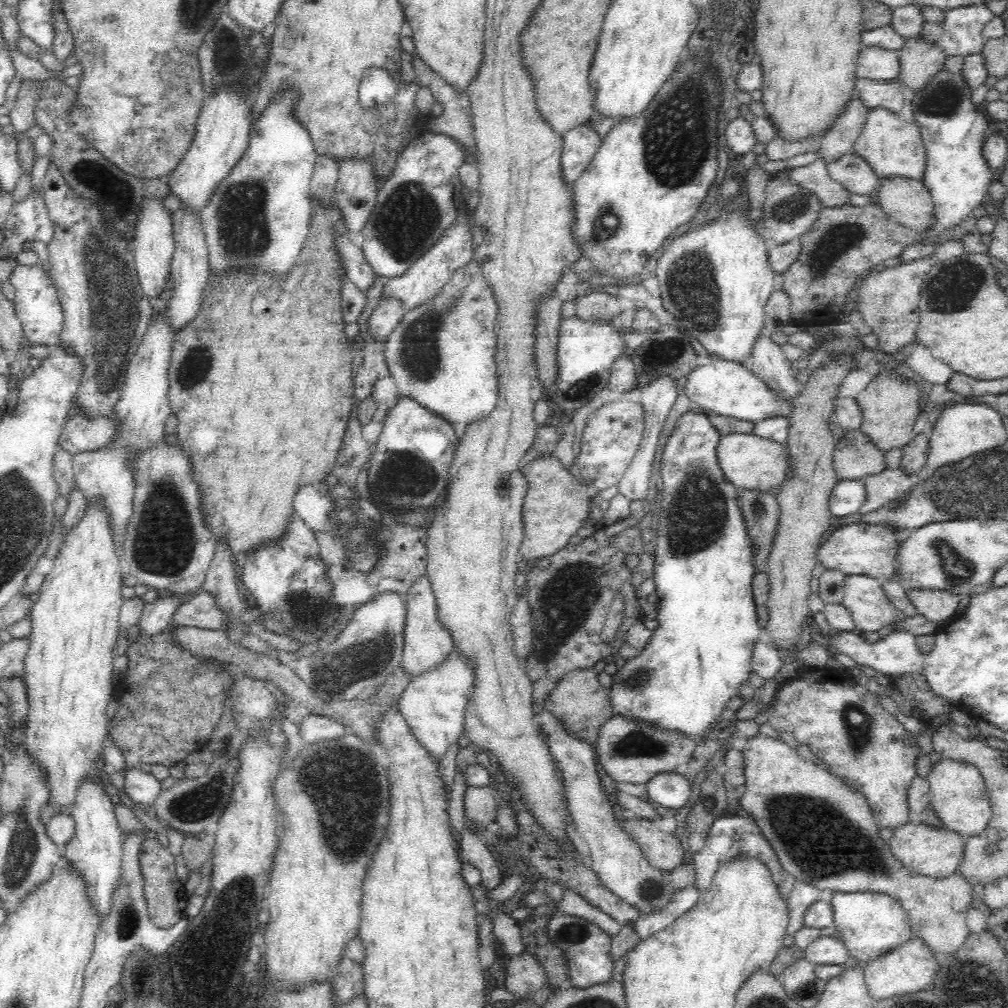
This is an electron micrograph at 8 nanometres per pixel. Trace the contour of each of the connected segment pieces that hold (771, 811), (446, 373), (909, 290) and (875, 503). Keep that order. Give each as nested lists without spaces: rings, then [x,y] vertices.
[[[758,732],[747,739],[741,753],[744,765],[744,786],[746,787],[746,791],[741,794],[739,804],[741,808],[755,820],[755,823],[762,831],[762,834],[768,839],[768,842],[780,863],[781,869],[784,870],[784,872],[791,874],[797,881],[806,882],[812,886],[818,887],[820,890],[826,890],[826,888],[829,888],[834,892],[844,893],[868,891],[876,894],[887,894],[888,896],[895,898],[908,913],[910,924],[912,925],[913,936],[919,938],[926,946],[928,946],[928,948],[935,954],[939,963],[943,958],[948,958],[948,956],[956,954],[956,952],[966,944],[969,936],[969,930],[966,926],[966,916],[973,904],[973,899],[970,895],[972,886],[959,875],[959,872],[954,872],[954,874],[950,874],[950,876],[947,876],[946,878],[926,878],[925,876],[910,874],[910,871],[906,870],[906,867],[899,860],[894,858],[887,842],[883,841],[878,836],[879,827],[874,820],[872,811],[870,811],[866,799],[864,799],[861,794],[855,792],[855,790],[852,790],[851,786],[842,784],[840,778],[837,778],[827,770],[824,770],[822,765],[816,764],[813,761],[809,761],[798,755],[796,749],[790,747],[787,743],[784,743],[784,741],[781,741],[779,737],[762,735],[762,733]]]
[[[472,258],[468,264],[456,270],[446,282],[440,294],[424,306],[404,313],[394,332],[384,346],[384,358],[389,376],[396,385],[395,400],[411,398],[435,416],[449,422],[462,435],[474,422],[486,420],[498,404],[498,365],[496,365],[496,322],[498,303],[494,289],[484,278],[480,261]]]
[[[930,255],[924,258],[901,262],[894,267],[880,267],[871,270],[862,277],[856,302],[856,308],[862,314],[864,324],[878,340],[878,349],[884,354],[904,351],[906,346],[916,339],[916,330],[920,323],[920,292],[924,276],[936,266],[936,260]]]
[[[900,467],[882,469],[878,474],[869,474],[861,478],[864,485],[864,502],[860,505],[860,514],[880,508],[883,504],[900,498],[910,486],[918,481],[917,475],[910,476]]]

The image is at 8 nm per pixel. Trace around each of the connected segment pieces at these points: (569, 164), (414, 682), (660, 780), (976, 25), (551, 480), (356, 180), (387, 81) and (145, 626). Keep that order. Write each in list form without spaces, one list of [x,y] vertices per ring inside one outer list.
[[[590,122],[580,124],[564,134],[560,166],[566,187],[576,183],[588,169],[600,143],[601,139],[594,133]]]
[[[453,650],[453,654],[449,655],[449,660],[442,667],[410,679],[399,698],[397,710],[414,738],[434,762],[444,760],[450,747],[457,744],[458,739],[463,736],[464,709],[473,689],[473,671],[474,665]]]
[[[664,771],[655,774],[646,784],[650,802],[678,810],[689,801],[692,781],[686,774]]]
[[[982,3],[948,9],[944,11],[944,18],[941,21],[924,21],[917,38],[918,41],[922,39],[928,45],[938,47],[946,58],[960,56],[964,59],[966,56],[982,52],[982,48],[986,43],[982,29],[994,16],[994,13]]]
[[[550,454],[540,456],[528,462],[521,468],[525,480],[525,493],[521,504],[522,525],[524,525],[524,538],[519,550],[520,560],[530,563],[537,559],[547,558],[559,552],[569,544],[569,538],[575,536],[580,527],[588,519],[588,505],[592,489],[582,485],[571,473],[562,467],[562,463]]]
[[[346,160],[339,163],[339,176],[336,184],[335,204],[341,214],[341,226],[349,236],[364,230],[377,201],[379,182],[372,177],[371,160]]]
[[[372,67],[366,72],[359,88],[360,106],[371,108],[385,105],[395,98],[397,88],[388,72]]]
[[[166,596],[144,605],[138,621],[139,636],[156,636],[171,626],[171,616],[176,607],[185,600],[176,596]]]

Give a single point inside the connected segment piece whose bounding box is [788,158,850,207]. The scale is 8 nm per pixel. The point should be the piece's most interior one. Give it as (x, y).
(814, 178)

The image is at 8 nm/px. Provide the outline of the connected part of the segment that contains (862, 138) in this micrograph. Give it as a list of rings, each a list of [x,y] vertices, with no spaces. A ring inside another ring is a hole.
[[[881,107],[868,109],[863,130],[851,152],[863,158],[879,178],[904,177],[921,180],[924,176],[927,158],[917,122],[902,122],[897,114]]]

